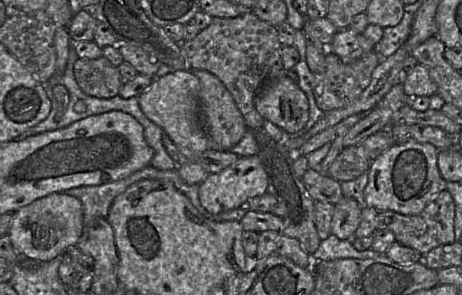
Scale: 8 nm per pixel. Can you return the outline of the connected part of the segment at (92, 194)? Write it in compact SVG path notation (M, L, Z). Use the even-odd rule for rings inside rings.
M149 165L131 175L113 182L93 186L80 186L64 191L65 194L78 198L83 206L84 228L91 227L97 218L107 218L113 200L132 184L143 179L169 180L188 197L193 206L204 217L211 219L210 214L199 199L199 185L189 185L179 176L178 171L159 170Z

